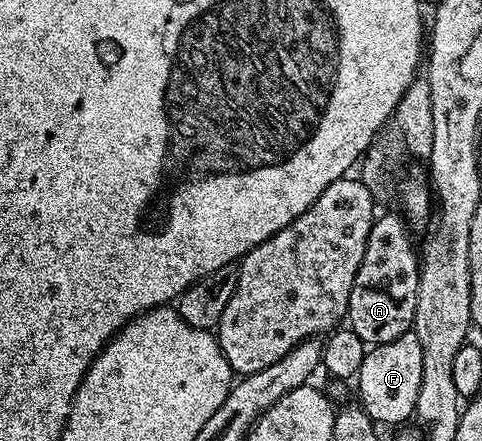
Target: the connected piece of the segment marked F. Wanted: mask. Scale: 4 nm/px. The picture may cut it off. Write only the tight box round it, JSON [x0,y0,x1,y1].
[355,330,423,425]

